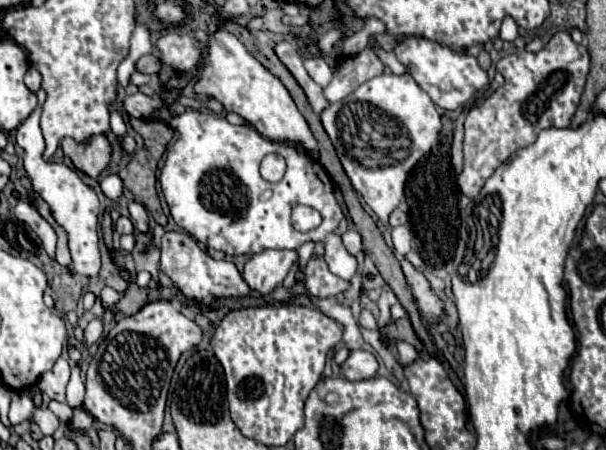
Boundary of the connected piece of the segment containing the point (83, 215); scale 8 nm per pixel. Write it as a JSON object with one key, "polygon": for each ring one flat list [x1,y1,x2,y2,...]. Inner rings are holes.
{"polygon":[[37,91,37,107,35,111,19,125,17,129,17,145,25,151,25,171,33,183,33,191,37,191,51,207,53,217,57,223,69,233,69,249,73,257,73,269,83,277,97,277,101,269,101,255,99,255,99,237,97,237,97,223,99,223,99,199,93,187,85,185,75,169,69,169,61,163,49,163,43,159,45,141,39,129,41,109,45,103,45,91]]}

